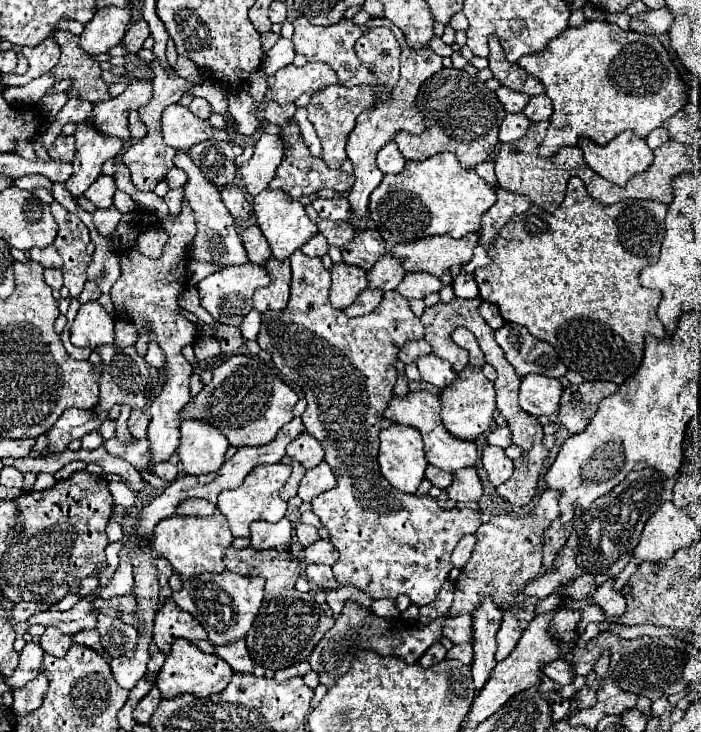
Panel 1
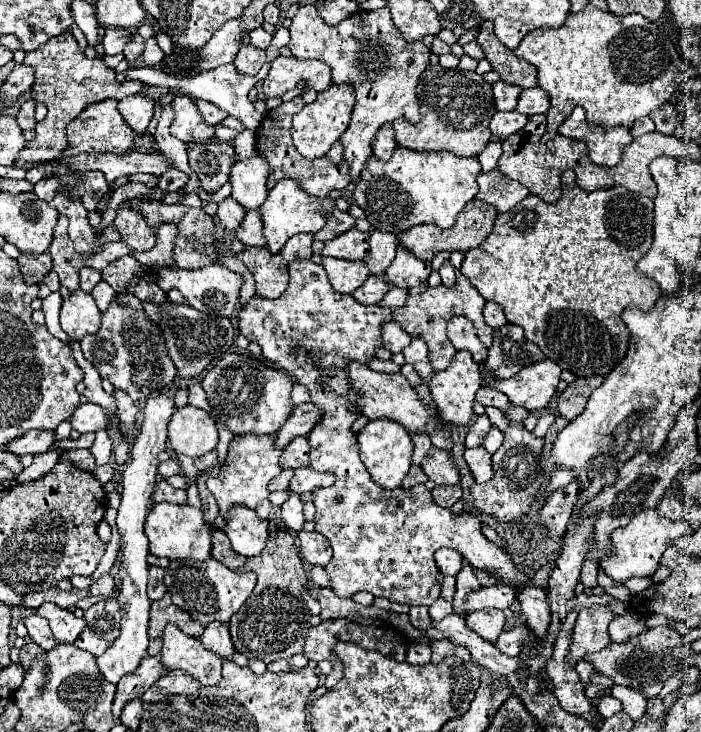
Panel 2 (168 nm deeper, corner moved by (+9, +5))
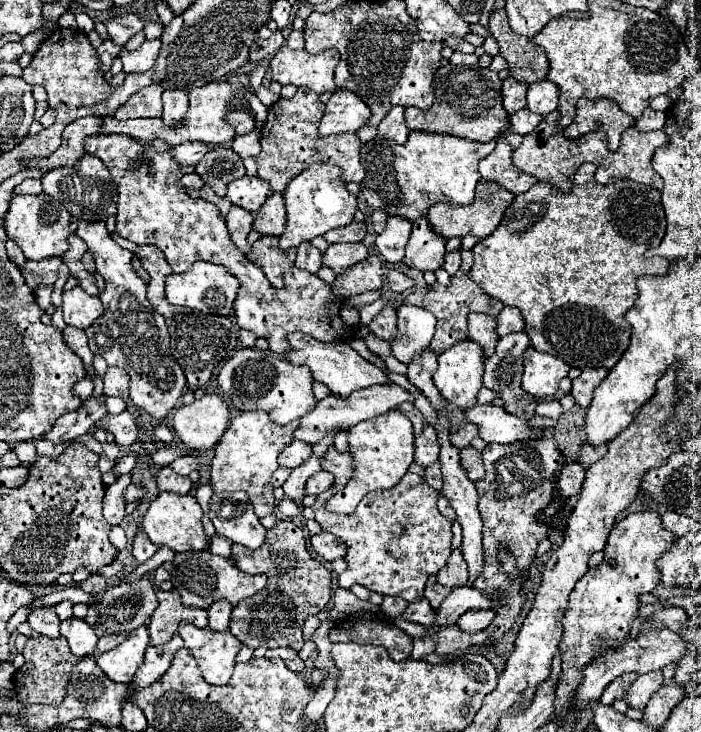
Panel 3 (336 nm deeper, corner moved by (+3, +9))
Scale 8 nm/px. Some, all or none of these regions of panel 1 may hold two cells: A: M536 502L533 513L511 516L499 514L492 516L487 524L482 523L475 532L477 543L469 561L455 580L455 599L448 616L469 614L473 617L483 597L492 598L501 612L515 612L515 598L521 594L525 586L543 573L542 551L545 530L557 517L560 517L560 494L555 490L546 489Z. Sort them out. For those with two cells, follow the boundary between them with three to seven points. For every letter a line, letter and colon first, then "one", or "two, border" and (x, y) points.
A: one

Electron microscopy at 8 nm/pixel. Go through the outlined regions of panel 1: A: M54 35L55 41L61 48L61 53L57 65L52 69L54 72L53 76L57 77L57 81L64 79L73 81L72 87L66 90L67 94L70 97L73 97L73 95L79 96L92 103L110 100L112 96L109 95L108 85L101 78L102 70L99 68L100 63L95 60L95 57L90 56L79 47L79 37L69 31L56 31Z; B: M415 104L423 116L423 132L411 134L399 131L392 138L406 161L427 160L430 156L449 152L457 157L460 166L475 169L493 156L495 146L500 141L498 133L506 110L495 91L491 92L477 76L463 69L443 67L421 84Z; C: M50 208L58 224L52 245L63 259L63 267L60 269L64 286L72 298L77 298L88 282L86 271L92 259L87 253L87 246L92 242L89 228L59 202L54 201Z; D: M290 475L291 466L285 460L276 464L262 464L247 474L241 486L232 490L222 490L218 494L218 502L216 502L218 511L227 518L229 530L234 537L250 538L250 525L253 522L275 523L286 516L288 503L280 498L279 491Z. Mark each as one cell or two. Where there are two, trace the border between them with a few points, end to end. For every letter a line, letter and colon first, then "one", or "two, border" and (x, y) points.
A: one
B: one
C: one
D: one

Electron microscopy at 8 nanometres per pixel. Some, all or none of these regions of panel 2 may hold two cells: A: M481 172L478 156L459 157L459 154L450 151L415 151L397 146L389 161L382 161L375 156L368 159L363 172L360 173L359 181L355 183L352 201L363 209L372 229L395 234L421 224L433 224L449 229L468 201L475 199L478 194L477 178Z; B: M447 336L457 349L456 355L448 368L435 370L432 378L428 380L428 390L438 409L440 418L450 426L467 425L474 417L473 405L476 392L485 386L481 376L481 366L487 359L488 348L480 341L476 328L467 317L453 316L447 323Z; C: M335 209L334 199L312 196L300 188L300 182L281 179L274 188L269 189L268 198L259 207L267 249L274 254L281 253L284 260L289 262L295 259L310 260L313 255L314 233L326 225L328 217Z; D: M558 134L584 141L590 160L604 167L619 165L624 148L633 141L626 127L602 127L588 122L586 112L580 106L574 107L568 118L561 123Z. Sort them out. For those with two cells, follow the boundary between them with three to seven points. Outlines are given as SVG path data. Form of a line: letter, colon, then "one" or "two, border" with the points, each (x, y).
A: one
B: two, border (457, 350), (467, 350), (473, 360), (480, 366)
C: two, border (313, 234), (311, 232), (294, 234), (283, 245), (280, 250), (281, 252)
D: one

